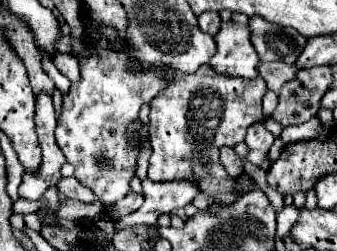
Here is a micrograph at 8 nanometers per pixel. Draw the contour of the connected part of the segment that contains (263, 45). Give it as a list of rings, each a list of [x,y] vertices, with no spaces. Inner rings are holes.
[[[249,17],[251,43],[261,59],[261,63],[283,61],[295,63],[295,57],[305,49],[307,39],[295,29],[279,27],[275,23],[267,23],[261,17]]]

